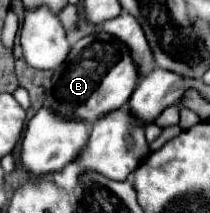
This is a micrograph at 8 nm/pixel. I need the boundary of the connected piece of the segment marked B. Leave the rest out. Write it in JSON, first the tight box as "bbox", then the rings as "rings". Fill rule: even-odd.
{"bbox":[46,33,138,123],"rings":[[[92,33],[88,37],[82,37],[78,43],[72,45],[66,61],[54,71],[52,75],[52,89],[46,93],[46,107],[52,109],[56,115],[64,119],[80,119],[84,123],[94,123],[96,119],[120,109],[130,99],[134,87],[138,83],[138,71],[134,71],[134,63],[130,59],[130,53],[118,39],[112,39],[106,33]]]}

